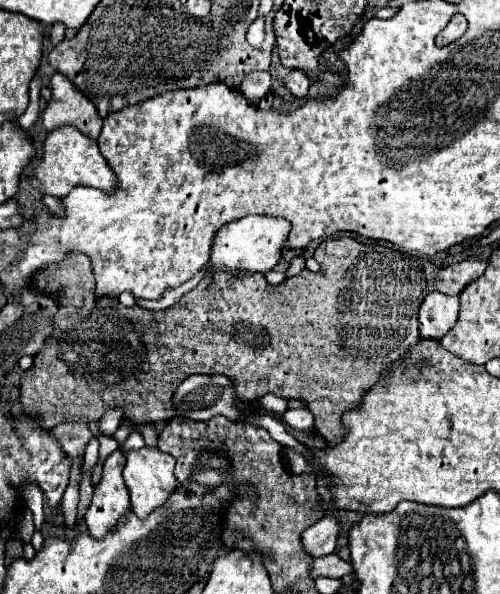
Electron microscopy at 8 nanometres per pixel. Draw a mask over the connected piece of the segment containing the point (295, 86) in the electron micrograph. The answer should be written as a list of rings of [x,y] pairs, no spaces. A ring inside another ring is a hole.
[[[291,71],[291,73],[283,79],[283,85],[285,85],[285,89],[287,89],[293,97],[299,97],[299,99],[305,99],[305,97],[307,97],[307,91],[309,91],[309,87],[311,87],[309,79],[307,79],[303,73],[299,73],[299,71]]]

